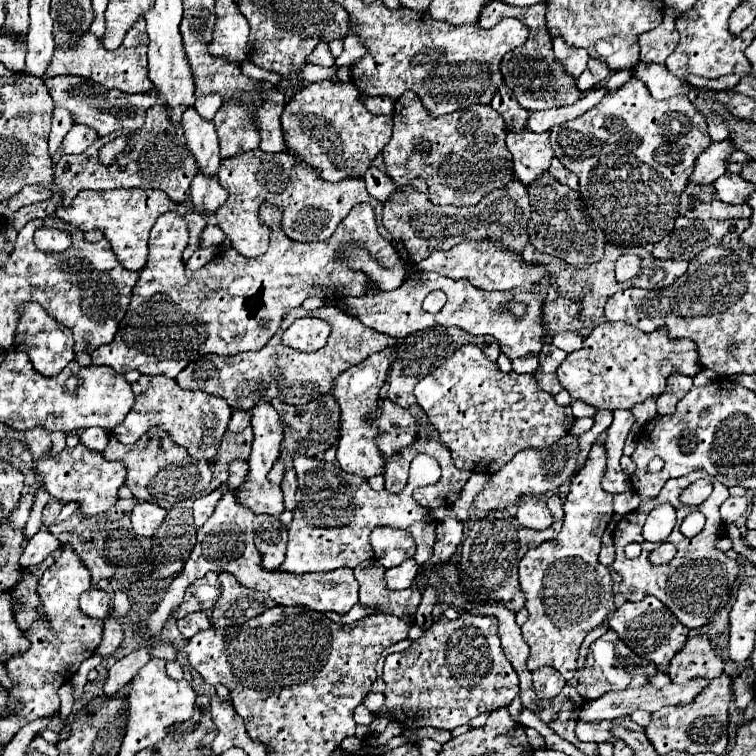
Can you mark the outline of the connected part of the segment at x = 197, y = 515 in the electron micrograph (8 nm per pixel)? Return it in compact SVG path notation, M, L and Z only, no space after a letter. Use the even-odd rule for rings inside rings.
M216 488L214 492L210 492L210 494L200 496L200 498L194 500L194 514L192 514L192 516L194 516L194 524L196 524L196 528L200 528L200 526L208 520L208 516L212 514L216 502L220 500L222 492L224 492L224 488Z

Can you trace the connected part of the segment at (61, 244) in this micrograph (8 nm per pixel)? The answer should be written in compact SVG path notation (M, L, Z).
M42 226L34 234L34 244L40 252L48 252L48 254L64 252L64 250L70 248L72 236L68 236L68 232L64 232L64 230Z

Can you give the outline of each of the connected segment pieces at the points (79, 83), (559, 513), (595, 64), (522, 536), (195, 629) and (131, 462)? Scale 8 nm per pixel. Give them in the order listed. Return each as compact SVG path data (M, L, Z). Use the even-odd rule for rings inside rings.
M54 76L44 78L48 92L56 106L66 108L72 114L72 120L78 124L86 124L98 132L98 136L108 136L118 130L128 130L128 134L140 132L144 128L144 116L150 106L158 102L156 92L146 94L120 94L118 90L106 90L104 86L84 80L78 76Z
M550 496L550 498L546 500L546 504L548 504L548 508L550 508L550 512L552 512L552 516L554 516L554 520L556 520L556 522L564 518L564 510L562 510L562 500L560 500L558 496Z
M588 60L588 68L580 74L576 86L578 86L582 92L586 92L586 90L590 90L592 86L600 84L600 82L602 82L604 78L608 78L608 76L610 76L610 68L608 68L602 60Z
M496 510L488 512L486 518L480 518L472 524L468 530L464 542L462 542L462 558L460 558L460 570L462 570L462 582L468 592L474 596L480 596L480 600L500 600L504 602L512 612L518 612L524 608L524 592L518 584L518 562L520 558L530 550L540 546L546 540L552 540L560 532L560 524L552 524L546 530L532 532L532 528L520 526L516 516L510 514L510 510Z
M192 612L186 618L180 618L178 620L178 630L182 632L184 638L192 638L194 634L198 634L200 630L206 630L210 626L212 624L210 624L206 612Z
M162 428L148 430L136 444L120 444L114 436L110 436L106 450L102 452L106 460L120 460L126 470L126 486L132 490L134 498L140 502L154 502L164 510L170 510L180 500L202 494L212 480L212 472L208 462L192 460L186 448L172 444L172 438Z

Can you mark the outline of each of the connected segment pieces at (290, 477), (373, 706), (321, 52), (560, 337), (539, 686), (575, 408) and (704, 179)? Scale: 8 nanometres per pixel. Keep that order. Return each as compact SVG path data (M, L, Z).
M294 468L286 470L284 480L282 480L280 486L282 486L282 492L284 492L286 510L294 510L294 506L296 506L296 500L294 500L294 494L296 494L296 470Z
M368 694L366 696L366 700L364 700L364 704L376 714L376 716L380 716L380 718L388 718L388 712L380 712L380 708L384 706L384 696L382 694Z
M320 42L314 48L314 52L308 56L308 62L310 64L318 64L318 66L334 66L334 56L332 56L328 44L326 42Z
M560 332L560 334L556 334L552 338L552 344L558 346L560 350L564 350L564 352L580 350L582 348L582 342L584 342L584 338L578 332Z
M538 668L532 672L534 678L534 690L540 698L554 698L556 694L560 694L560 690L564 688L566 680L560 676L560 672L556 672L554 668Z
M572 400L572 412L576 418L582 418L582 416L594 416L596 410L590 408L590 404L584 404L582 400Z
M730 138L722 140L722 142L712 142L706 152L702 152L696 160L696 168L690 176L692 182L696 184L708 184L708 182L714 182L716 178L720 178L726 168L728 168L728 156L738 150L734 146L734 142Z

